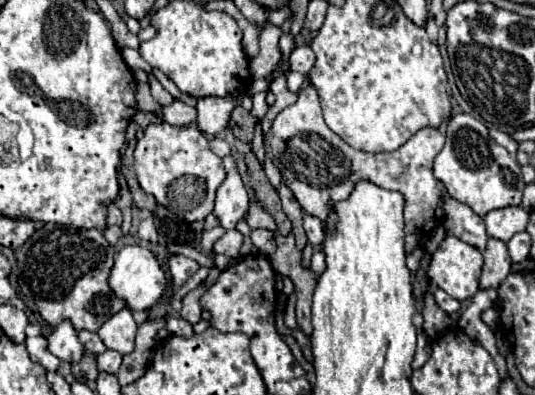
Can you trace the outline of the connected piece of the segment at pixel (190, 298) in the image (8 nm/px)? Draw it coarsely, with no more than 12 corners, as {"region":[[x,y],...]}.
{"region":[[221,270],[209,276],[183,298],[181,318],[191,324],[201,320],[201,294],[217,280]]}

